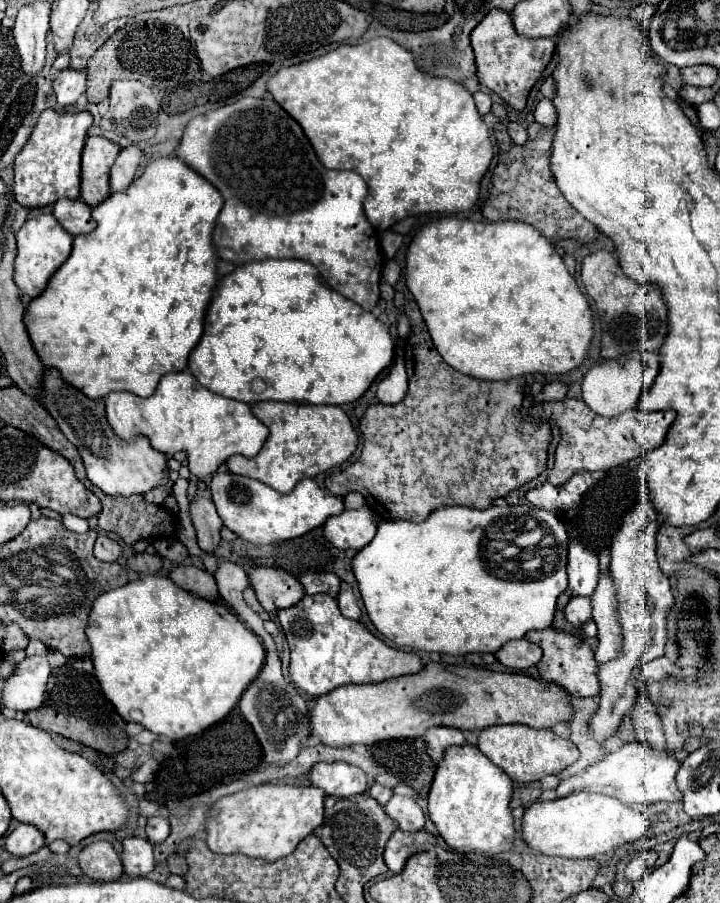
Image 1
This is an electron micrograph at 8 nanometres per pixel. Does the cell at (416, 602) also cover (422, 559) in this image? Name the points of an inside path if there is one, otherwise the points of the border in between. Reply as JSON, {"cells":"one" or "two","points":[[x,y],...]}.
{"cells":"one","points":[[421,580]]}

